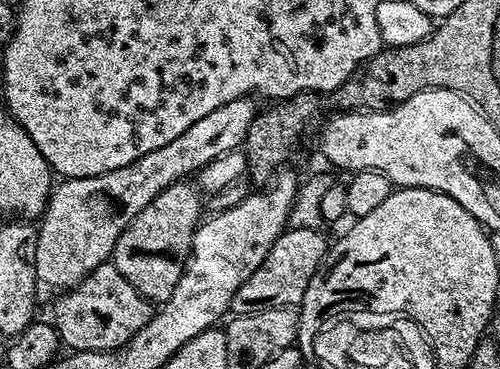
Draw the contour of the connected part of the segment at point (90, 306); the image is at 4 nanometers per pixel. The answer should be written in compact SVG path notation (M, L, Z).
M111 264L94 268L78 285L59 295L55 302L50 318L60 334L61 343L68 346L69 351L117 350L128 343L154 313L148 299L143 298L134 284Z

